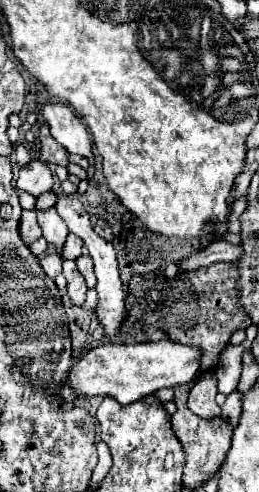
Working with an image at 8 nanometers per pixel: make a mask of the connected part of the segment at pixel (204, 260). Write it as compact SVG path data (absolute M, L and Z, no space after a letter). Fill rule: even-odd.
M214 241L214 245L208 245L206 249L196 251L186 259L176 261L174 265L176 265L178 271L186 271L186 269L192 271L192 269L212 265L216 261L236 261L240 257L240 253L242 253L240 245L232 245L228 241Z

